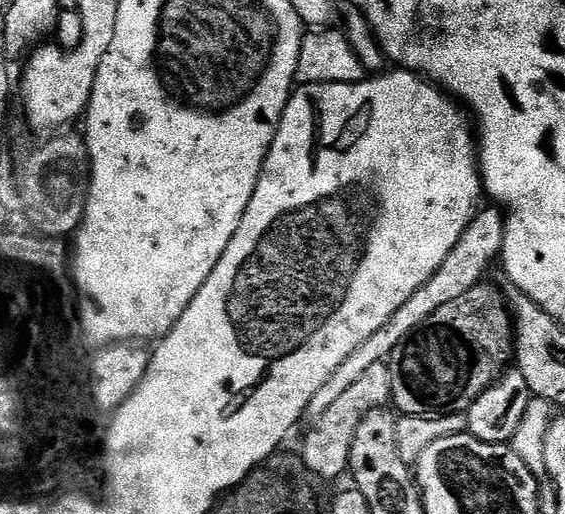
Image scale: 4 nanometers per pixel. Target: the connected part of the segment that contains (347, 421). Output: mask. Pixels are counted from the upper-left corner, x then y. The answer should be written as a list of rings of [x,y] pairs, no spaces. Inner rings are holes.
[[[384,363],[369,367],[369,371],[365,371],[365,375],[361,375],[361,379],[357,379],[357,383],[353,383],[353,387],[349,387],[345,395],[339,396],[333,403],[333,407],[329,407],[329,411],[325,411],[325,415],[321,415],[321,419],[317,419],[310,426],[311,430],[308,431],[307,438],[303,441],[304,462],[302,461],[302,464],[307,472],[316,478],[324,477],[327,481],[341,476],[342,473],[344,476],[351,463],[353,439],[357,435],[363,416],[374,409],[384,408],[390,401],[390,364]]]

